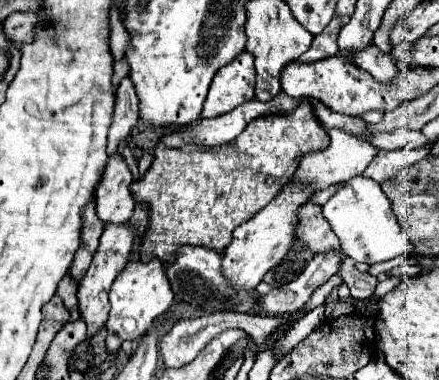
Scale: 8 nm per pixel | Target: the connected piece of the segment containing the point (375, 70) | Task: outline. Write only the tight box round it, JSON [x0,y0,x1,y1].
[353,44,399,84]

